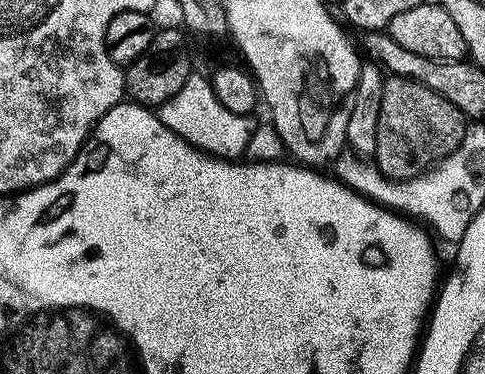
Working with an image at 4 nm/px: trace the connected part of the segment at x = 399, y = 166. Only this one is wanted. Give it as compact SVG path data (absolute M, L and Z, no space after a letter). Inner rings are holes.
M390 76L384 85L382 115L379 119L375 163L392 182L409 182L426 174L434 165L440 164L461 148L469 132L469 119L463 112L440 97L434 90L409 78Z

